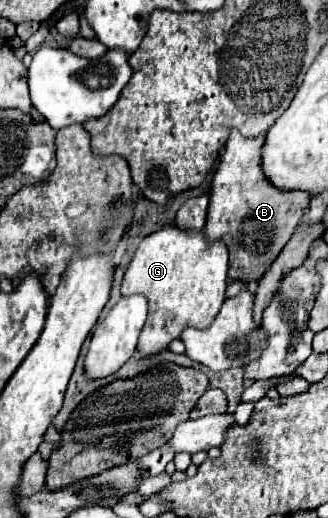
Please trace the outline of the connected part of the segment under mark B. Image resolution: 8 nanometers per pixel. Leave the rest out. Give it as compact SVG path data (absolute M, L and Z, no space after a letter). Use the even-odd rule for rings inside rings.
M231 130L213 176L205 224L209 240L223 240L227 248L231 248L229 274L233 280L243 282L257 280L269 270L273 260L289 242L311 200L311 196L303 190L281 190L269 182L261 166L261 148L261 138L245 138L239 130Z

